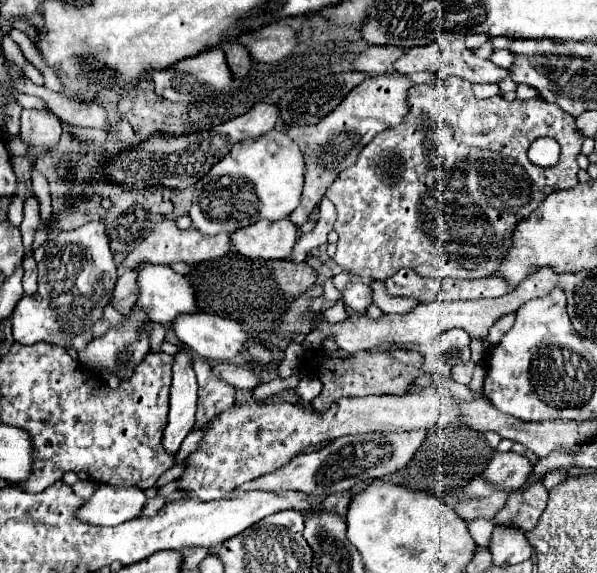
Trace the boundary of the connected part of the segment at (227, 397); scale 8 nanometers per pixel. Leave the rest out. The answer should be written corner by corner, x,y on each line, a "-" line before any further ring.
194,360
192,368
200,382
200,412
196,414
196,428
202,428
222,410
234,406
234,388
216,378
206,360

